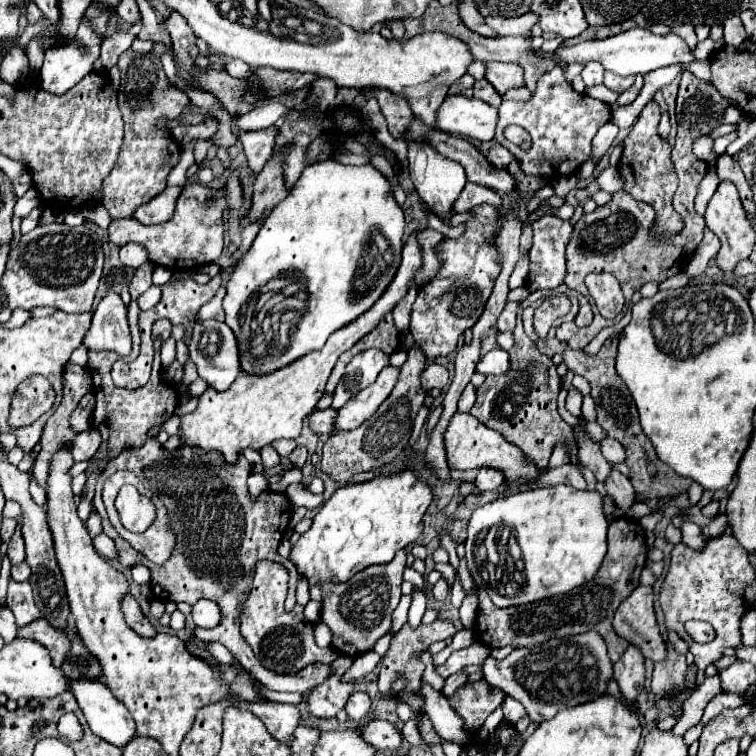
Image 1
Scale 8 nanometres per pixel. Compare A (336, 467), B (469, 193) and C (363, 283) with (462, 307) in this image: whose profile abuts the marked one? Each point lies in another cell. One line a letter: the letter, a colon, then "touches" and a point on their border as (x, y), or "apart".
A: touches (422, 351)
B: touches (484, 203)
C: apart

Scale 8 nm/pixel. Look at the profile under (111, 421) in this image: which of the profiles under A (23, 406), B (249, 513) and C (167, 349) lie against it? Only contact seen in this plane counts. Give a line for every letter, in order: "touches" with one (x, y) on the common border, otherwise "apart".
A: apart
B: touches (123, 451)
C: touches (159, 350)

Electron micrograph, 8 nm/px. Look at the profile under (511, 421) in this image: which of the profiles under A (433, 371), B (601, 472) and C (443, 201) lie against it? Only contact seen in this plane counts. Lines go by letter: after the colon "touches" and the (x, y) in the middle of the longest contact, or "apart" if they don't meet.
A: apart
B: touches (574, 434)
C: apart

